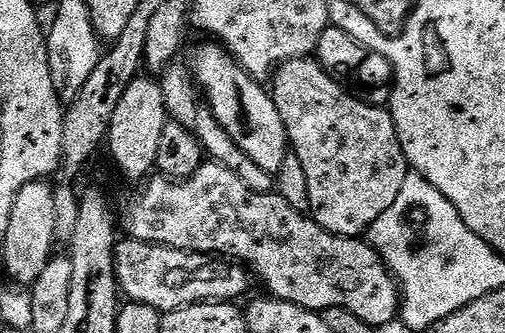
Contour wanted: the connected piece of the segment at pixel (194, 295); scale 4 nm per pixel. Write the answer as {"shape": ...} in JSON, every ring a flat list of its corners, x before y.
{"shape":[[133,239,119,240,115,247,114,274,121,296,126,301,156,307,163,315,189,305,237,302,237,297,244,296,252,282,250,270,233,260]]}

